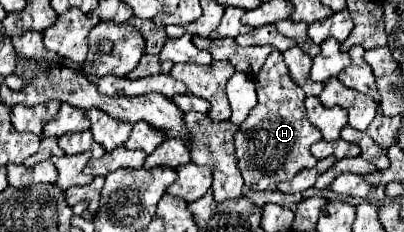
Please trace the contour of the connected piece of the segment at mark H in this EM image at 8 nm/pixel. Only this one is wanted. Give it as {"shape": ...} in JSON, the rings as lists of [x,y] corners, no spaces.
{"shape":[[[280,51],[270,53],[254,83],[258,105],[250,111],[248,119],[234,135],[234,147],[244,183],[254,191],[268,191],[274,189],[280,181],[290,181],[290,177],[294,177],[302,169],[316,165],[318,159],[310,155],[310,145],[322,141],[322,133],[308,121],[304,109],[306,95],[290,79]]]}

